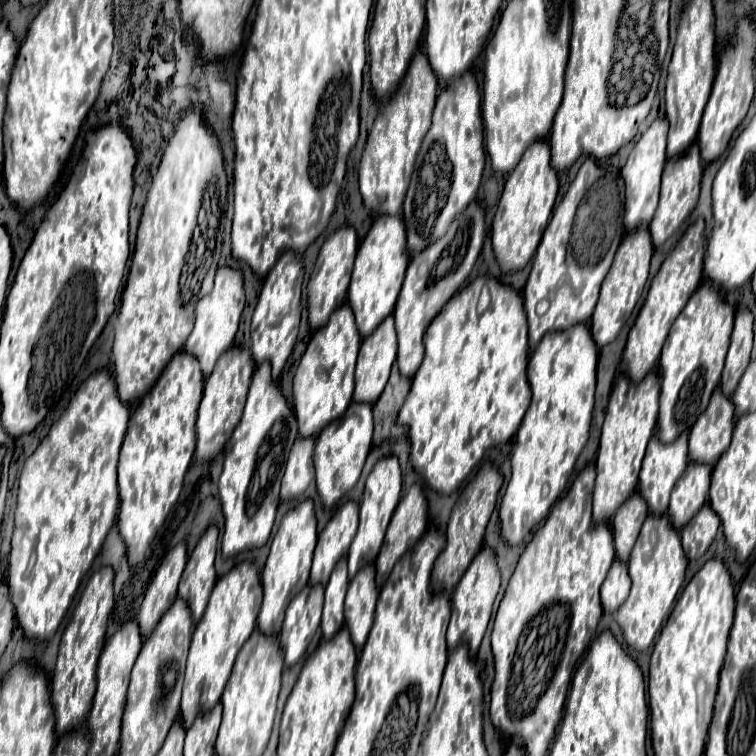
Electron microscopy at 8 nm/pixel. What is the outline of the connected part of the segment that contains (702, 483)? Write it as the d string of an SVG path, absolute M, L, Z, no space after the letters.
M690 463L680 477L680 483L676 483L670 499L668 515L672 519L672 527L678 531L688 525L688 521L700 511L700 507L706 503L708 487L710 487L710 475L712 467Z

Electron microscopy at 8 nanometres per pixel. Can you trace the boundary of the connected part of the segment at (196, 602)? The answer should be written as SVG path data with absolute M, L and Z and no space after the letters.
M208 527L208 531L202 535L196 549L192 551L178 587L178 597L188 603L194 625L200 621L208 605L212 587L216 583L216 569L214 569L216 545L218 545L218 529Z

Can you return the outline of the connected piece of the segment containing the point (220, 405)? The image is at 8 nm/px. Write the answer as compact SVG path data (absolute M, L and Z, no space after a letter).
M232 347L218 359L212 375L206 379L204 397L202 397L202 403L198 409L198 421L196 421L196 433L198 433L196 463L198 465L210 463L224 449L226 441L230 439L234 427L238 425L238 421L242 417L242 409L246 403L252 373L254 373L254 361L252 361L250 351Z

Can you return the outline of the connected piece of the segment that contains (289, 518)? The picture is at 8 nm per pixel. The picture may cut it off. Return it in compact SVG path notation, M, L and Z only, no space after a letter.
M310 499L302 501L296 509L288 511L278 527L278 533L272 539L270 555L266 561L266 567L262 571L262 587L264 587L264 601L258 615L258 629L264 635L278 635L280 627L284 623L284 611L288 609L288 603L294 595L298 595L310 577L312 567L312 555L316 547L318 531L316 531L316 517L314 517L314 505Z

